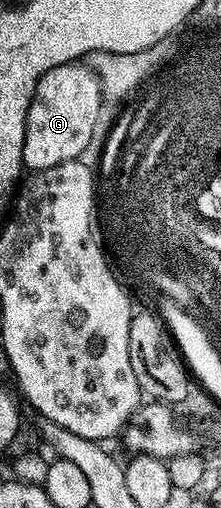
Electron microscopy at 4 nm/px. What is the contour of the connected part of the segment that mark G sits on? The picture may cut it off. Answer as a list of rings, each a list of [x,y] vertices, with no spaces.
[[[82,62],[66,63],[45,72],[39,79],[26,117],[22,145],[24,166],[32,172],[44,171],[53,165],[80,158],[92,141],[96,127],[98,130],[104,99],[103,84],[90,66]]]

